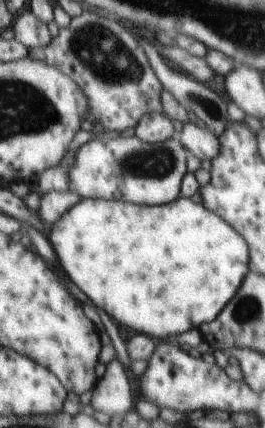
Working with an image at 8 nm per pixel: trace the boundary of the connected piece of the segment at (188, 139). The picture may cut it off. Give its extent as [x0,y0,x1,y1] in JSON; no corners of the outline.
[177,122,218,161]

